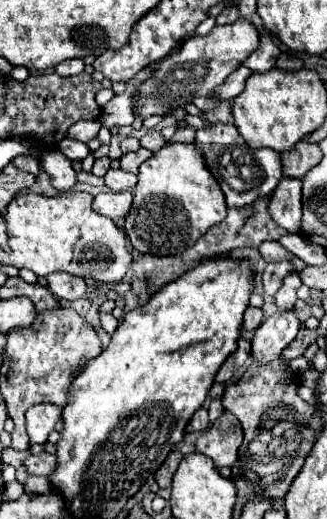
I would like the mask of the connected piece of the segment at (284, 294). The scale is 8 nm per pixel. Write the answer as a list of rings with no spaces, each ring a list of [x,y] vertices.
[[[293,271],[293,273],[289,273],[289,275],[285,277],[281,289],[279,289],[277,295],[275,295],[275,303],[277,303],[279,311],[291,311],[291,309],[293,309],[293,305],[295,305],[295,301],[297,301],[297,289],[299,289],[301,285],[303,285],[303,283],[301,283],[301,277],[299,277],[297,271]]]

